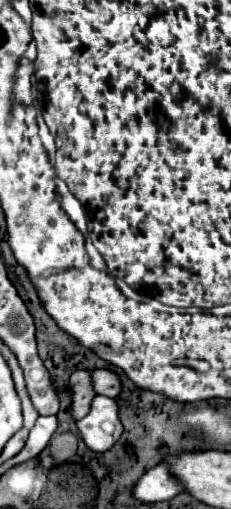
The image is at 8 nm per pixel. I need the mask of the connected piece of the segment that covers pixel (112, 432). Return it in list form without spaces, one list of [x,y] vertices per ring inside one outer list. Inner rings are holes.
[[[97,396],[91,404],[91,412],[77,422],[77,428],[91,450],[107,452],[123,434],[121,420],[117,416],[117,402],[113,398]]]

